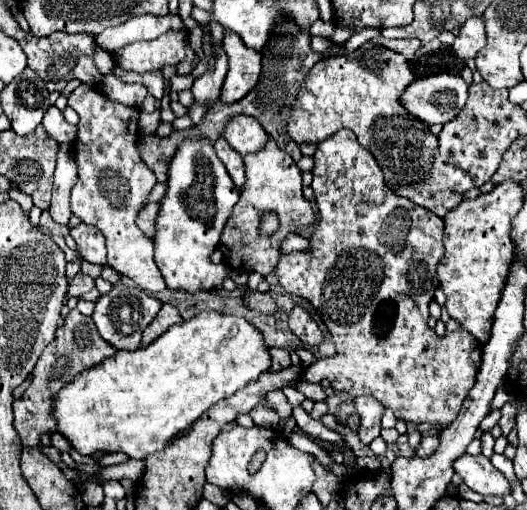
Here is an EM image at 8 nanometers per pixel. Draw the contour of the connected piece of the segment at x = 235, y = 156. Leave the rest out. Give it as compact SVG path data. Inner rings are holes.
M218 138L216 142L214 142L214 148L216 148L216 154L218 154L218 158L222 160L222 164L226 166L226 170L228 170L228 174L230 174L230 178L232 178L232 182L236 184L236 188L238 190L242 190L242 184L244 184L244 164L242 164L242 156L236 152L236 150L232 150L228 144L226 144L226 140L224 138Z

